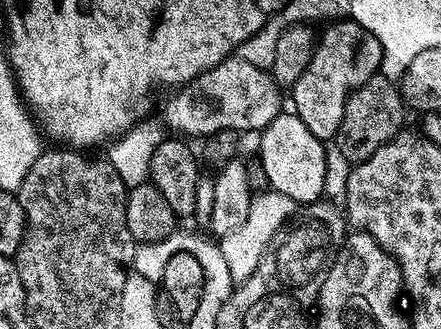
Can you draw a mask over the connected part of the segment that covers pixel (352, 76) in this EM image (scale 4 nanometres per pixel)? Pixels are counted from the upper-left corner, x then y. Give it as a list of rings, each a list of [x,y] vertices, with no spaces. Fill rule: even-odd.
[[[336,20],[327,28],[329,30],[321,36],[320,43],[315,43],[310,64],[304,69],[302,76],[298,76],[298,80],[291,83],[290,86],[290,90],[292,90],[291,109],[300,117],[302,124],[306,124],[306,128],[310,128],[310,132],[314,132],[314,136],[321,140],[332,140],[339,135],[346,100],[354,90],[362,84],[366,84],[366,80],[370,80],[373,74],[379,71],[382,60],[382,48],[378,44],[378,40],[357,22]]]

